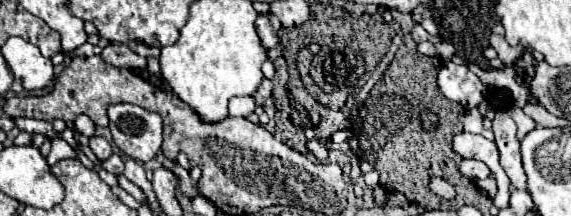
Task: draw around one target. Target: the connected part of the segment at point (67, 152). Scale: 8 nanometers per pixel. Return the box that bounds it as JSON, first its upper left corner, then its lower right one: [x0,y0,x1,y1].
[48,138,78,166]

